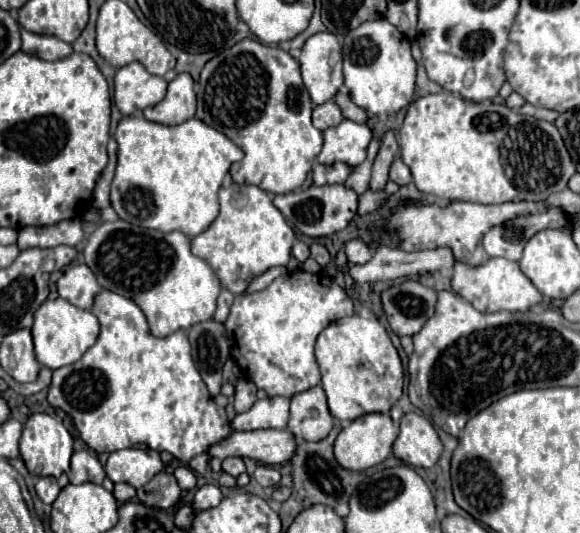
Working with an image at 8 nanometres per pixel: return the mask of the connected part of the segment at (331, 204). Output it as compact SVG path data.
M322 185L322 187L308 187L306 191L294 191L286 195L276 195L274 205L282 211L286 221L296 225L304 235L310 237L326 237L346 229L346 225L356 215L356 191L348 189L346 185Z

